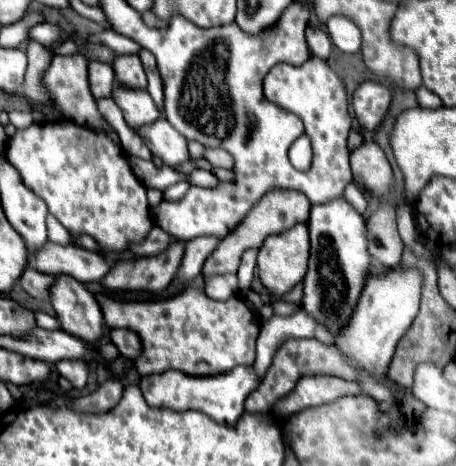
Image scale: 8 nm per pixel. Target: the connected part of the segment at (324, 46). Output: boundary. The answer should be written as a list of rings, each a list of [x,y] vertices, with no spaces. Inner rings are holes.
[[[311,26],[305,30],[305,34],[307,34],[307,44],[309,44],[311,52],[315,56],[321,56],[323,60],[327,60],[329,52],[331,52],[331,40],[329,40],[329,36],[323,30],[311,28]]]

